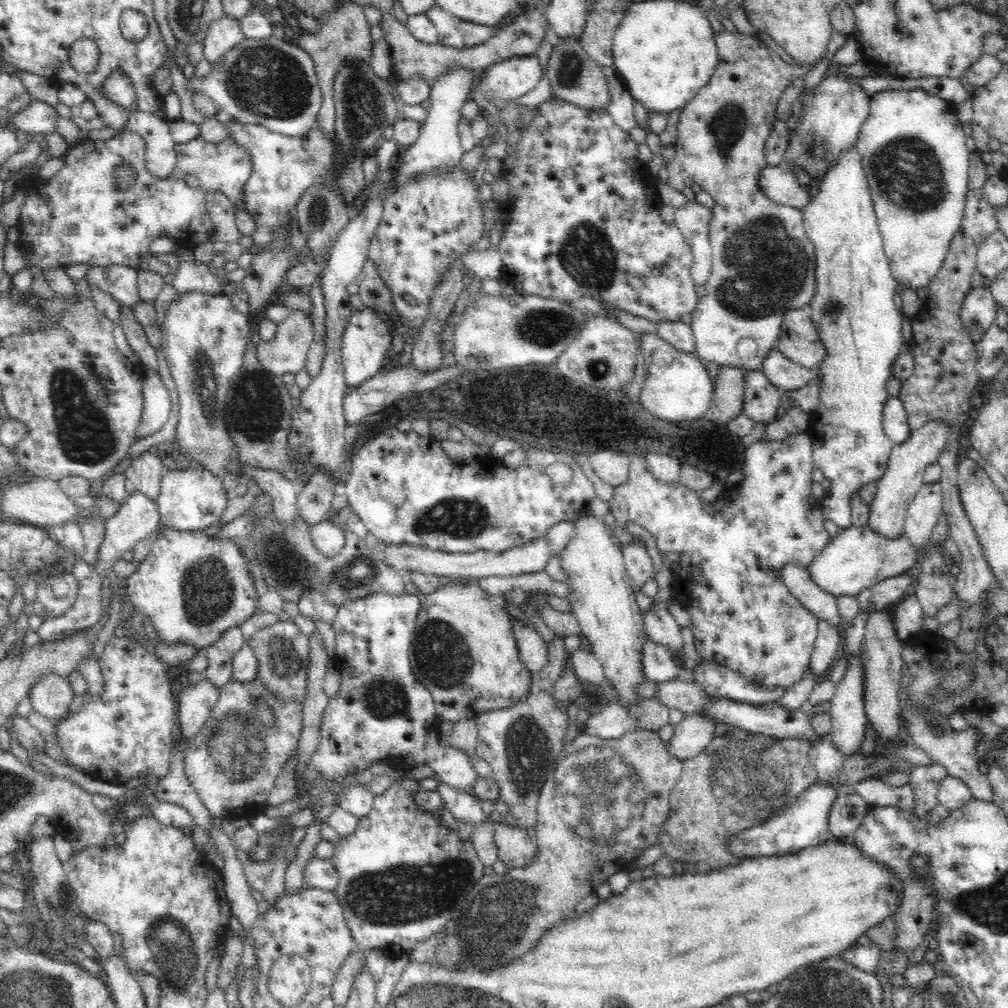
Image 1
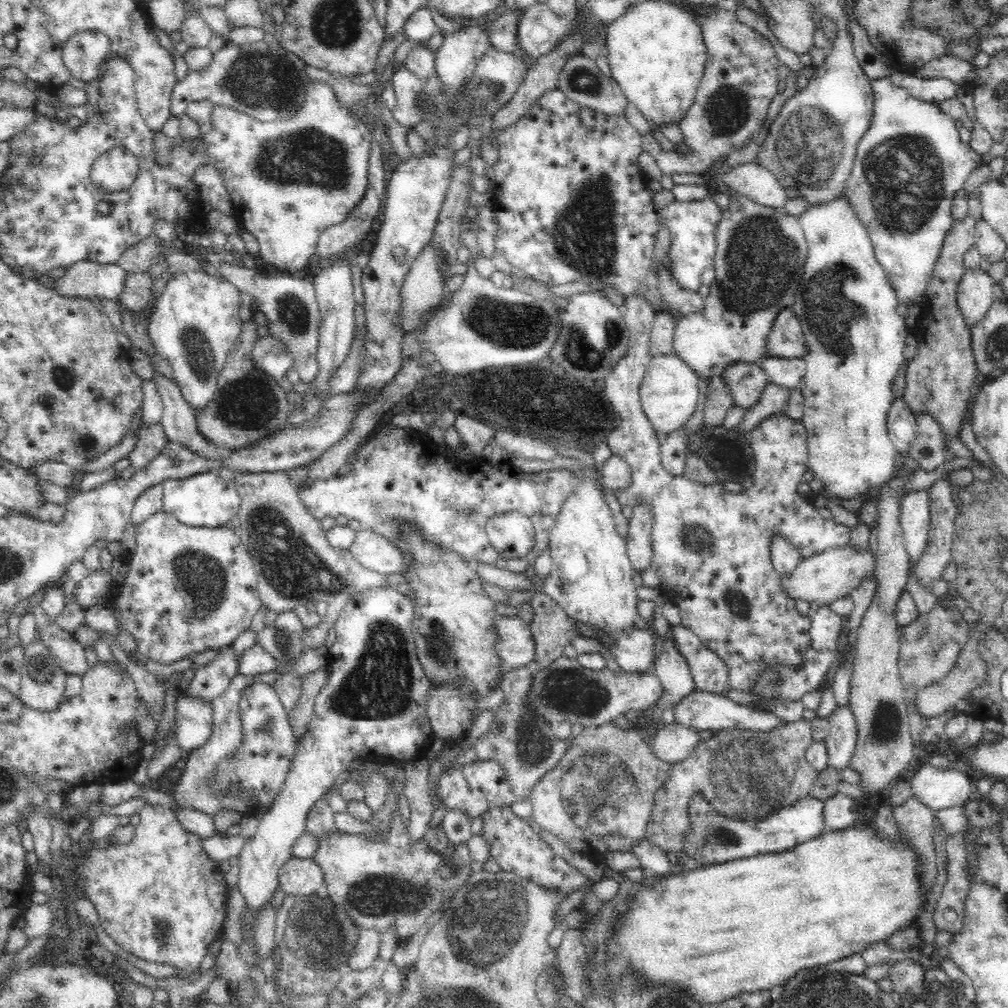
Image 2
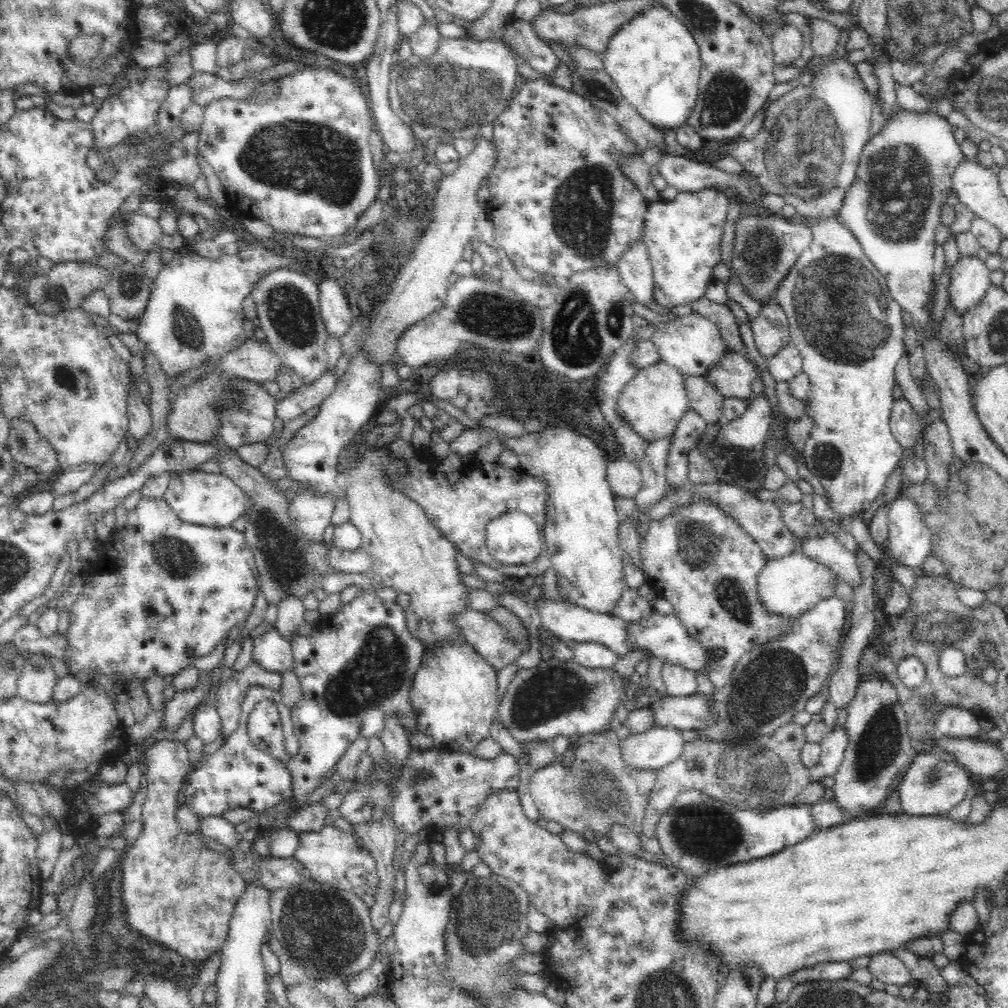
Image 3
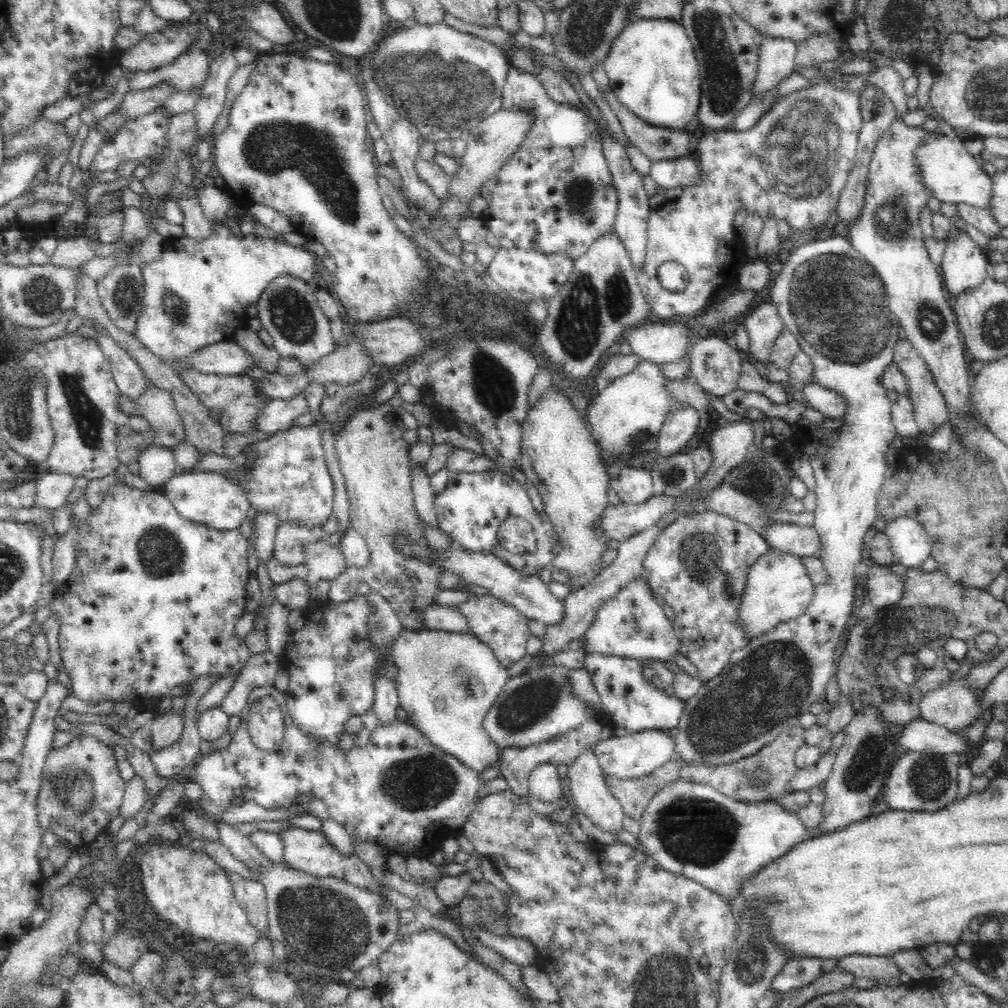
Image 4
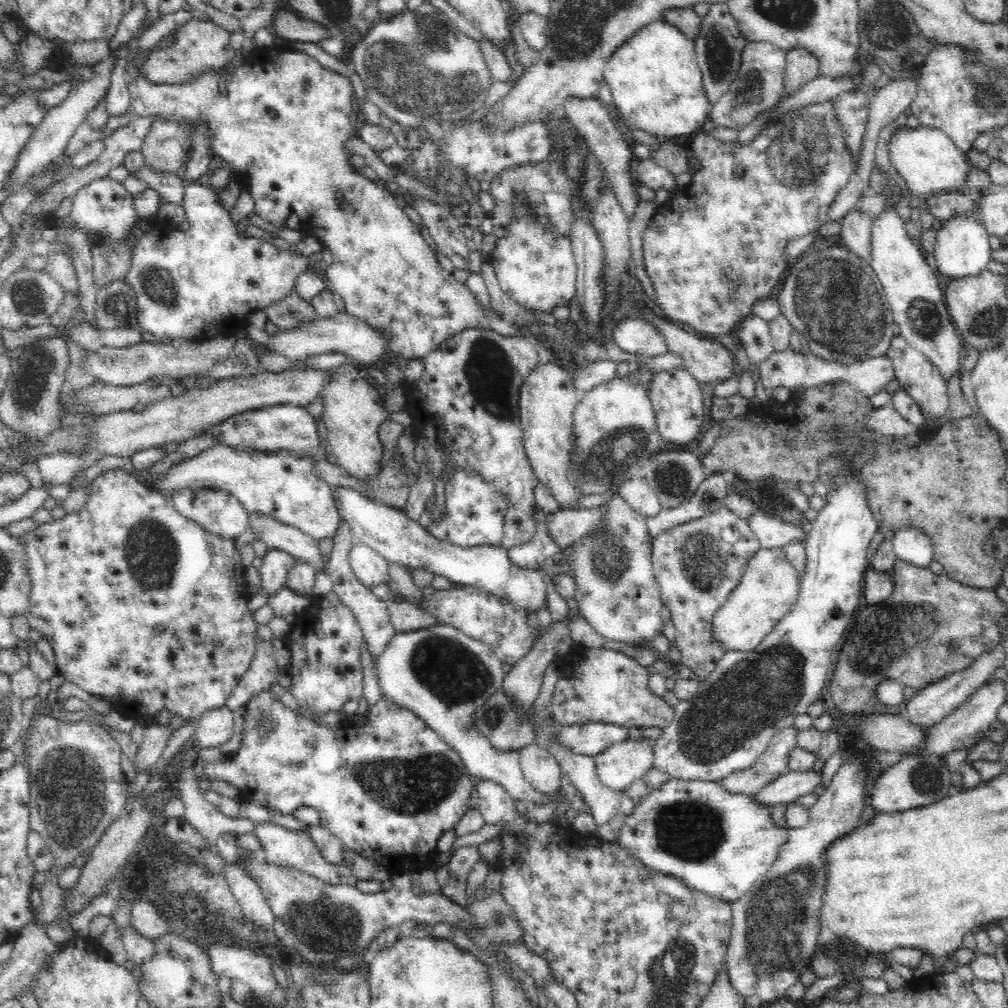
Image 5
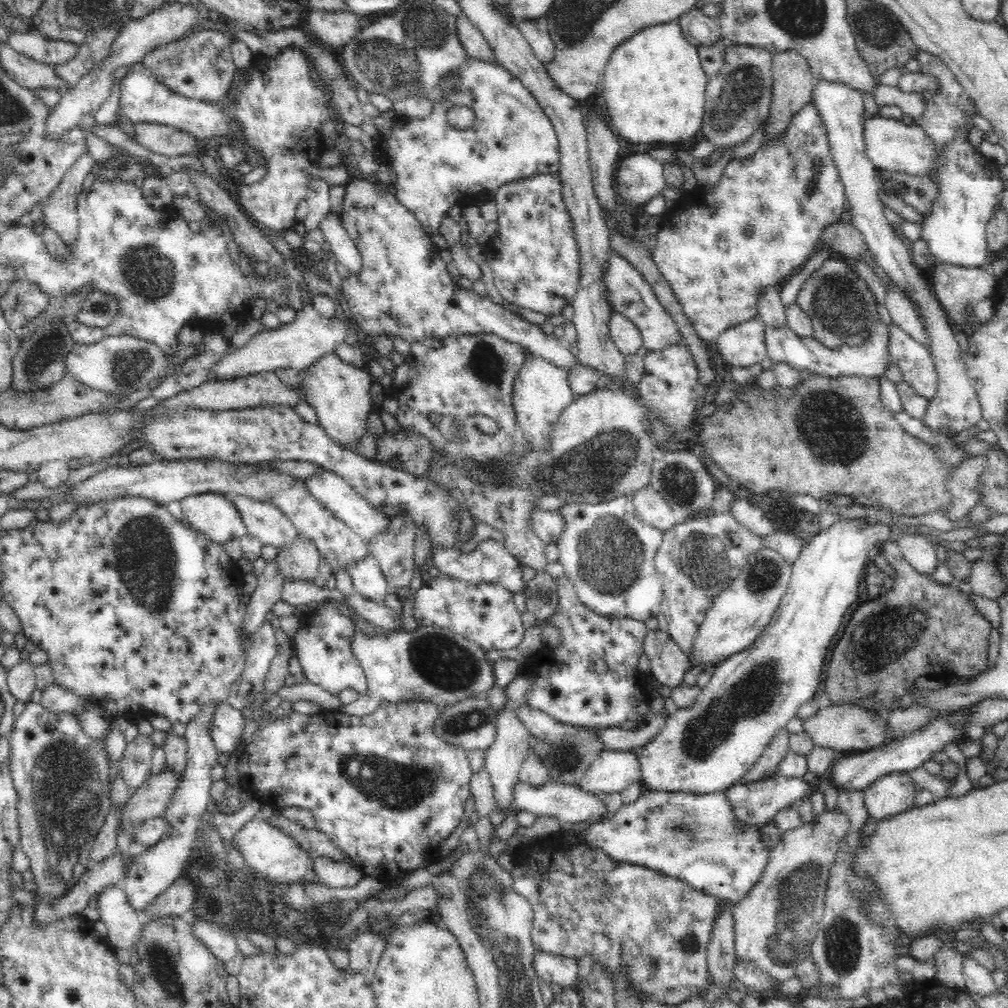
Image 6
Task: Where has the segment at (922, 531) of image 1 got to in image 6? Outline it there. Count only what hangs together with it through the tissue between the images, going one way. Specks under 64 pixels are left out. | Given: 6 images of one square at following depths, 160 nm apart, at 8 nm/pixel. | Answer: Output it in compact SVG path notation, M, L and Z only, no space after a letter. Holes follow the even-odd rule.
M903 534L896 539L903 557L918 574L931 576L938 566L934 545L924 534Z

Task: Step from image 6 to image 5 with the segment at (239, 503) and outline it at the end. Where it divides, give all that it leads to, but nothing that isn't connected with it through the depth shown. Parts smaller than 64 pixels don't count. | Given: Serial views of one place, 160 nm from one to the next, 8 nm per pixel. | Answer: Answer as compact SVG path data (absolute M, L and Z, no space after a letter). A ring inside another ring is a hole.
M250 512L248 528L268 548L276 548L296 559L312 563L316 572L324 572L319 554L319 541L304 534L296 526L290 526L270 515Z

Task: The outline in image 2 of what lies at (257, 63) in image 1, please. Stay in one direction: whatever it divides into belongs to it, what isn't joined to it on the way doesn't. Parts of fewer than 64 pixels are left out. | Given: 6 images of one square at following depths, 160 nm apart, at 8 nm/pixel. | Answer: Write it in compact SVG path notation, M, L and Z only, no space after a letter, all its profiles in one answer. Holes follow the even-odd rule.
M264 40L250 46L227 44L216 51L208 68L188 71L184 80L175 84L170 95L171 116L185 114L188 103L209 100L224 103L262 120L282 117L285 119L305 97L308 75L306 64L295 54L280 45L270 45Z

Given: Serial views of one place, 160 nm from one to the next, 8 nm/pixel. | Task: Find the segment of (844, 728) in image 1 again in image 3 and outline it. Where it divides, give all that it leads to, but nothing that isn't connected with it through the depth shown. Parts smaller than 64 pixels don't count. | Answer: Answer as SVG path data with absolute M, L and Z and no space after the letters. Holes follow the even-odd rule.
M835 725L831 733L821 742L821 755L816 766L807 767L811 783L822 781L826 776L834 776L843 759L847 743L844 728Z

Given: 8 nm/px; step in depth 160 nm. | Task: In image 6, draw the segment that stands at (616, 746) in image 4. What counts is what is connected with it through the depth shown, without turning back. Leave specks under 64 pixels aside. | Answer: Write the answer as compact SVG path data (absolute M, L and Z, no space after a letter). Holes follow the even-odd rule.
M606 749L586 771L579 787L587 793L608 794L622 792L634 782L640 783L637 751Z

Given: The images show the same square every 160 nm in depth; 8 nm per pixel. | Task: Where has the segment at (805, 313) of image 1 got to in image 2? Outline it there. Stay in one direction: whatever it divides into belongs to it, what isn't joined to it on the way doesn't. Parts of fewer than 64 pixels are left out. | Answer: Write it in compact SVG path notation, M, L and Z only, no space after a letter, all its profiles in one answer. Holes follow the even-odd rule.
M791 309L778 310L765 336L764 354L767 357L803 358L806 354L804 343L800 323Z

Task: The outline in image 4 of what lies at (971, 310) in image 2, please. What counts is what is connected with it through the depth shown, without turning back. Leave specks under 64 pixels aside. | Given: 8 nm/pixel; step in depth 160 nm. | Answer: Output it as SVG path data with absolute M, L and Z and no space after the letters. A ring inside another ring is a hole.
M967 231L949 238L938 267L946 293L953 298L963 290L978 286L986 278L988 264L987 251Z

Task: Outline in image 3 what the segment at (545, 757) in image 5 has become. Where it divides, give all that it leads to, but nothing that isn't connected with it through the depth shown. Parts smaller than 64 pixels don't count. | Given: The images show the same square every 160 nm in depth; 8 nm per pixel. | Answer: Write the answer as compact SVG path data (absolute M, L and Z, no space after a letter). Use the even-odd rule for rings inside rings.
M614 730L586 734L578 740L575 762L570 768L564 767L559 760L537 768L530 776L528 784L530 796L532 796L540 816L545 820L558 822L564 830L574 833L583 834L584 831L589 830L587 826L594 824L596 828L590 829L592 832L608 834L610 828L602 826L602 820L596 816L596 812L594 812L594 816L592 816L592 812L586 812L586 802L582 796L582 788L588 788L588 784L592 784L592 778L598 778L600 774L604 774L604 776L612 774L612 780L618 782L616 788L626 788L626 792L628 792L628 788L632 788L632 790L642 788L642 808L647 808L650 793L657 780L656 773L654 770L636 770L623 764L617 749L619 740Z

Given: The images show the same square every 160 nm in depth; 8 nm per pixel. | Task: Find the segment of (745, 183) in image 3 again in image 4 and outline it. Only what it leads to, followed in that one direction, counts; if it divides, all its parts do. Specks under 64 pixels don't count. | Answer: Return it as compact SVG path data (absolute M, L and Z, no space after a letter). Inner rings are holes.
M692 155L679 160L654 161L650 165L650 178L660 188L682 188L693 183L698 177L696 161Z

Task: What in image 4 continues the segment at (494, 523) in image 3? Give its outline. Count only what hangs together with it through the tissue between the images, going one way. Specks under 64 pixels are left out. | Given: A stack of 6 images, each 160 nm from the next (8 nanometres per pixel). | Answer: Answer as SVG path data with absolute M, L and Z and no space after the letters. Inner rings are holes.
M508 519L502 523L498 538L500 544L514 554L520 555L536 550L535 532L525 519Z

